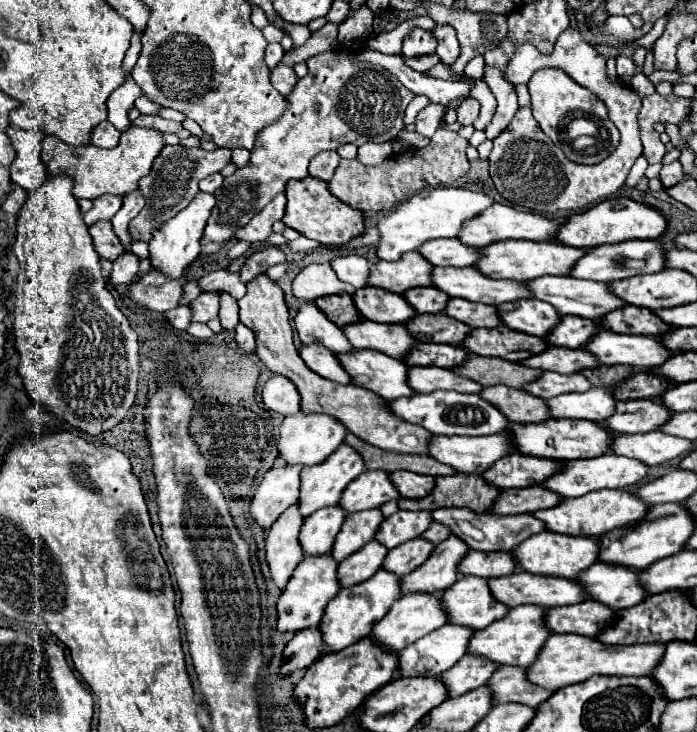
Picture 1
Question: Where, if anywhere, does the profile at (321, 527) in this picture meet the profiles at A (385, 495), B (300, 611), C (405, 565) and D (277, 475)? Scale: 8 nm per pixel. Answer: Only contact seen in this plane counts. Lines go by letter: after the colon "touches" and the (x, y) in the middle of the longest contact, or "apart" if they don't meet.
A: touches (343, 508)
B: touches (318, 554)
C: apart
D: apart

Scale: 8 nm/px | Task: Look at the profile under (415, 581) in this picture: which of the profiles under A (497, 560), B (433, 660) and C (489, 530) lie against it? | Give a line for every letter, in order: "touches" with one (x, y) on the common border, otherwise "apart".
A: touches (460, 561)
B: apart
C: touches (462, 540)

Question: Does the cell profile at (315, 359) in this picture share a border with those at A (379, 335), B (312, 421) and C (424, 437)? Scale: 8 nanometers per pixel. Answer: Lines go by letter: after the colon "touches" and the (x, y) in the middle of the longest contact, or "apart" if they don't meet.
A: apart
B: apart
C: touches (320, 374)

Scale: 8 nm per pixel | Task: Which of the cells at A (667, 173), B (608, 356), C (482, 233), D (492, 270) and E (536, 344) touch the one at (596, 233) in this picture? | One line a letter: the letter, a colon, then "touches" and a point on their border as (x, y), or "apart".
A: apart
B: apart
C: touches (559, 230)
D: touches (570, 245)
E: apart

